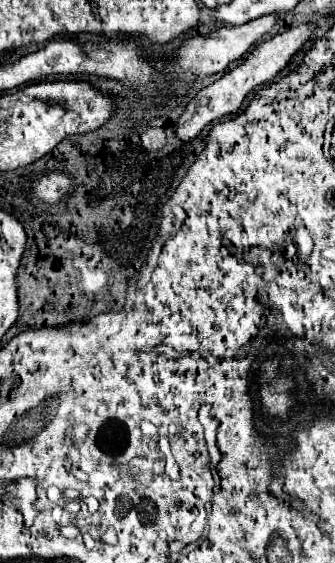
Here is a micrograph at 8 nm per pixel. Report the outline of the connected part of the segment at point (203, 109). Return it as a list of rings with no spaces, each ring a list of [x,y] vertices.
[[[300,25],[300,27],[296,27],[296,29],[290,29],[290,31],[282,33],[282,35],[276,35],[276,37],[272,37],[272,39],[262,41],[260,45],[256,45],[256,47],[250,51],[250,55],[248,55],[240,65],[236,65],[234,69],[230,69],[224,77],[220,77],[220,79],[214,81],[212,85],[200,89],[200,91],[190,99],[190,103],[186,105],[184,113],[180,115],[180,119],[178,119],[176,127],[174,127],[176,137],[178,137],[182,143],[188,143],[188,141],[192,141],[192,139],[202,131],[202,127],[206,127],[208,123],[220,119],[222,115],[228,115],[228,113],[238,111],[240,105],[242,105],[242,99],[244,99],[254,87],[258,87],[258,85],[262,85],[262,83],[270,81],[274,75],[278,75],[278,73],[290,63],[290,59],[292,59],[292,57],[296,55],[296,51],[306,43],[306,39],[314,33],[314,29],[316,29],[316,25]]]

